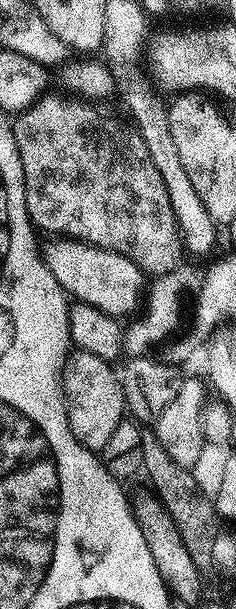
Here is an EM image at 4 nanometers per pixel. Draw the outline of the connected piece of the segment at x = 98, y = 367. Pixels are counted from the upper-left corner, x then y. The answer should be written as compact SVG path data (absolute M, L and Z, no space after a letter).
M74 350L61 371L61 390L65 392L65 408L69 411L69 430L88 451L94 453L99 453L103 445L107 445L111 433L115 433L115 425L119 425L127 415L121 380L109 367L112 366L104 359Z

